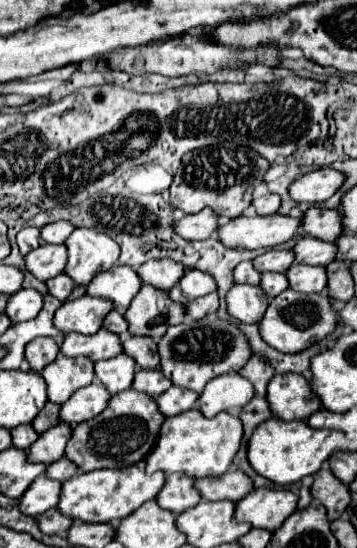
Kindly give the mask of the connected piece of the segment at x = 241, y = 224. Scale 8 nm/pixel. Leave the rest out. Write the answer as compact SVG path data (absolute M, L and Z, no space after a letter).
M282 214L270 216L238 216L228 224L218 228L218 238L228 248L274 248L296 236L302 226L300 218L290 218Z

